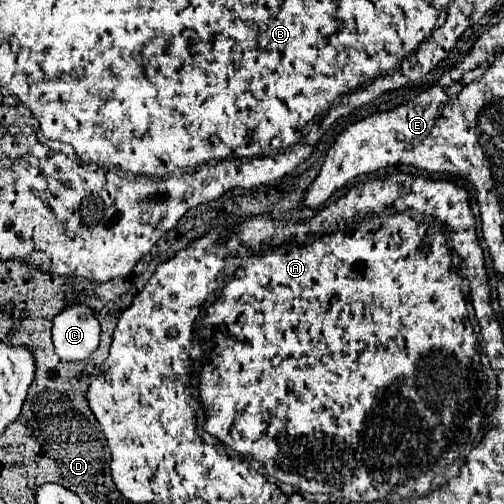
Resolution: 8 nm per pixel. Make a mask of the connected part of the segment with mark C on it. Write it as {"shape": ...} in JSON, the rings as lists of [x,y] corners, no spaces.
{"shape":[[[72,303],[52,321],[52,341],[56,355],[64,361],[88,359],[100,341],[100,323],[84,303]]]}

